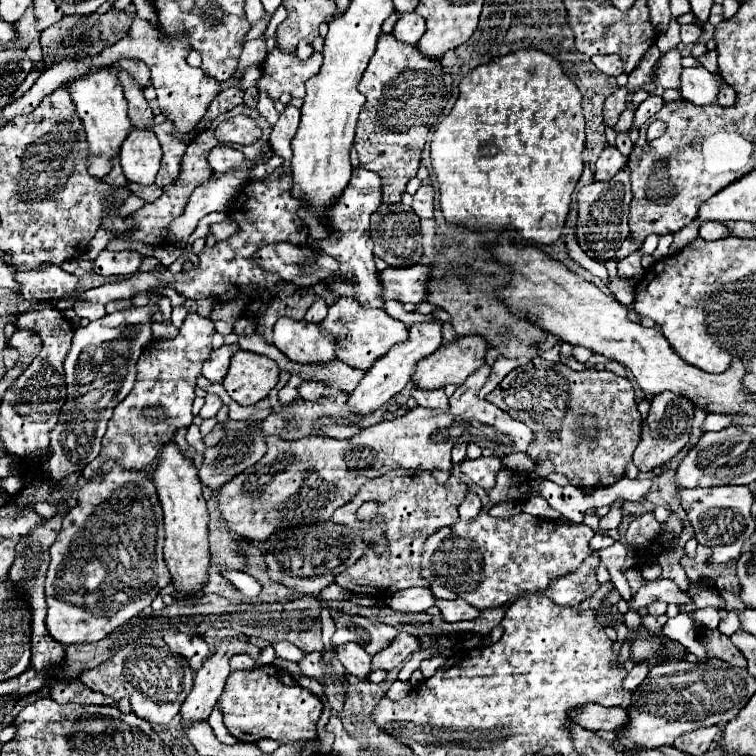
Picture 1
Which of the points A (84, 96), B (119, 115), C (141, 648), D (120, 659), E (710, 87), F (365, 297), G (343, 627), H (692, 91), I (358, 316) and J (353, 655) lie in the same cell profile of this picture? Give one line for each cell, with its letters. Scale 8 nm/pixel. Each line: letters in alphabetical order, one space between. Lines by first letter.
A B
C D
E H
F
G
I
J

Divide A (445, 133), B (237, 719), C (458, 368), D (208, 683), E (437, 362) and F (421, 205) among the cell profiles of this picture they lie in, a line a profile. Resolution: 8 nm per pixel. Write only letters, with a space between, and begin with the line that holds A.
A
B
C E
D
F

